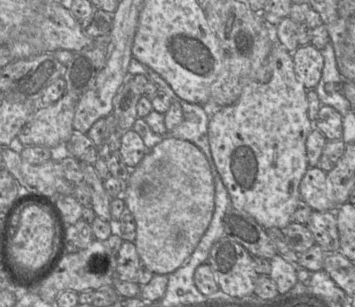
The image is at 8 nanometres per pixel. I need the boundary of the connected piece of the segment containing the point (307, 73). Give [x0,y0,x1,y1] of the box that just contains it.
[292,44,324,90]

